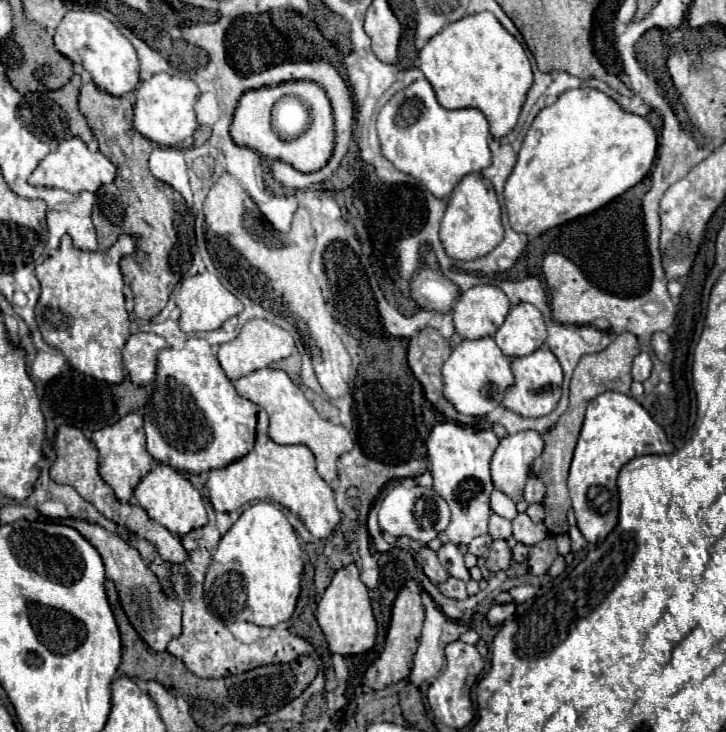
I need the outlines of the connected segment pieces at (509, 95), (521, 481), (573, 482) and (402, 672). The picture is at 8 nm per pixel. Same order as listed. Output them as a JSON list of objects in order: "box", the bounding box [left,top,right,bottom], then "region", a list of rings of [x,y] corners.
[{"box":[418,12,532,138],"region":[[[492,12],[470,14],[470,16],[460,18],[458,22],[446,24],[420,50],[418,60],[420,60],[420,70],[426,76],[426,80],[432,84],[440,106],[448,110],[460,110],[460,108],[480,110],[486,116],[494,138],[502,138],[514,130],[518,122],[518,114],[526,100],[526,92],[532,86],[532,70],[530,70],[530,62],[526,58],[522,44],[502,28],[502,24],[496,20]]]},{"box":[490,430,542,502],"region":[[[524,430],[502,438],[490,463],[494,488],[504,492],[514,502],[520,502],[528,480],[528,470],[534,458],[542,454],[542,448],[542,436],[534,430]]]},{"box":[568,392,674,544],"region":[[[604,392],[598,398],[590,400],[586,406],[586,418],[582,424],[582,432],[574,450],[574,460],[570,466],[570,476],[568,476],[568,490],[570,490],[570,500],[572,508],[578,520],[578,528],[582,536],[588,540],[588,544],[598,544],[602,542],[616,526],[618,520],[618,488],[616,488],[616,478],[620,468],[636,458],[636,456],[646,456],[646,454],[672,454],[674,446],[668,442],[664,430],[650,418],[650,414],[636,402],[636,398],[620,392]]]},{"box":[366,588,424,690],"region":[[[404,588],[392,606],[392,622],[390,622],[390,630],[386,634],[386,646],[384,646],[380,658],[366,670],[366,684],[370,688],[382,690],[382,688],[396,684],[396,682],[410,676],[412,656],[414,656],[418,642],[420,642],[422,622],[424,622],[424,606],[422,606],[420,594],[412,594],[408,588]]]}]

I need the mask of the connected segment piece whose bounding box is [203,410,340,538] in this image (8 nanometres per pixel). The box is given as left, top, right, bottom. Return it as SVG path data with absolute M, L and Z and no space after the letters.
M260 410L258 412L258 436L256 436L256 444L254 444L254 450L248 456L244 456L238 462L232 462L224 470L212 470L208 474L203 490L205 508L207 505L213 507L216 524L216 515L218 513L239 512L241 515L254 500L270 500L270 502L282 504L290 512L298 514L300 520L304 522L304 526L310 530L310 534L314 538L326 538L334 530L334 526L340 522L340 512L338 512L336 502L334 502L334 490L318 476L316 466L314 466L314 454L306 446L280 446L280 444L276 444L276 442L272 442L268 438L268 422L266 422L266 418L268 418L266 412Z

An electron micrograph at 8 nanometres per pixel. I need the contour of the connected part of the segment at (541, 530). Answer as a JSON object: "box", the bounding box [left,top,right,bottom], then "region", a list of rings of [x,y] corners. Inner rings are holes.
{"box":[512,514,548,546],"region":[[[518,514],[514,520],[512,520],[512,530],[514,530],[514,538],[516,542],[520,544],[526,544],[526,546],[534,546],[538,544],[540,540],[544,540],[548,536],[546,532],[546,526],[540,522],[540,524],[534,524],[528,514]]]}

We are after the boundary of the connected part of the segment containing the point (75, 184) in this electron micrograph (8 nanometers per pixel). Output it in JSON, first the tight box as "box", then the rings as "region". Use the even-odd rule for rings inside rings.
{"box":[28,138,116,194],"region":[[[68,138],[68,140],[60,142],[60,146],[54,152],[50,152],[38,164],[38,168],[32,172],[28,182],[32,186],[62,188],[66,192],[78,194],[78,192],[84,192],[84,190],[96,192],[100,186],[110,184],[114,178],[116,178],[116,168],[114,168],[114,164],[102,152],[90,152],[80,138]]]}

